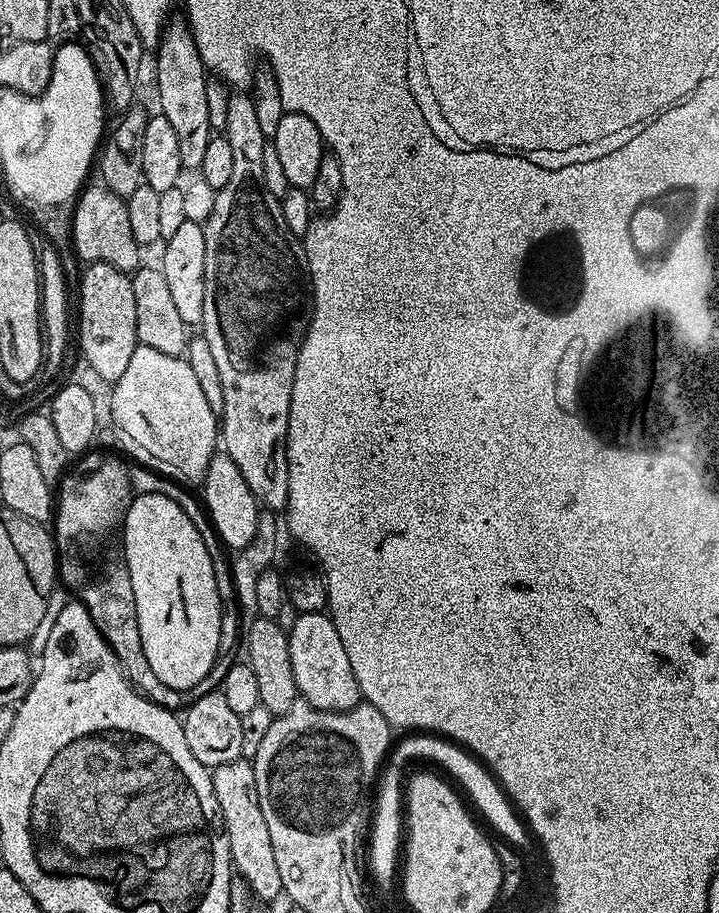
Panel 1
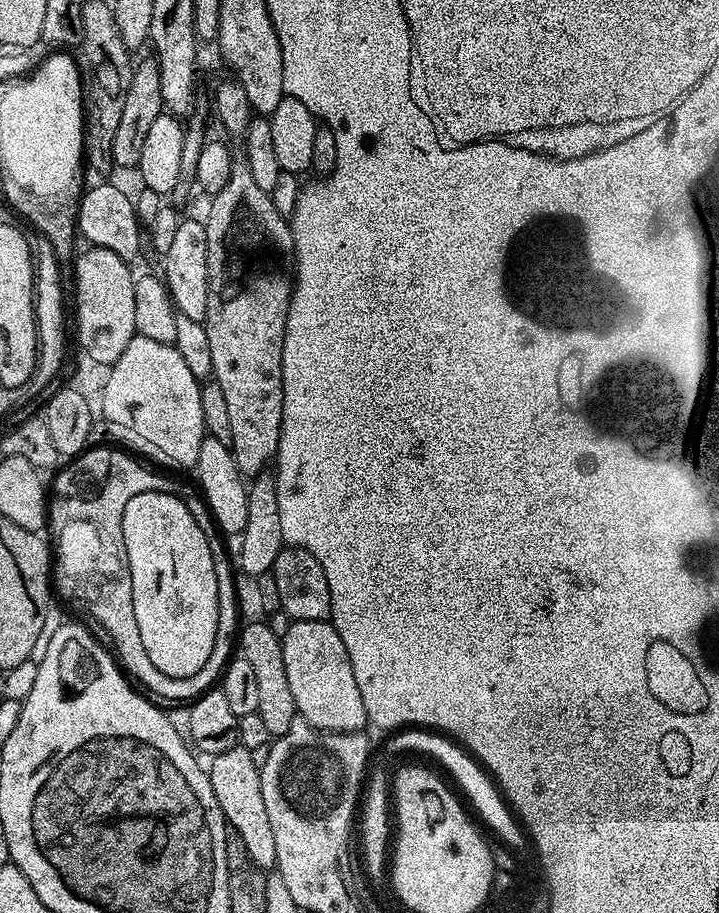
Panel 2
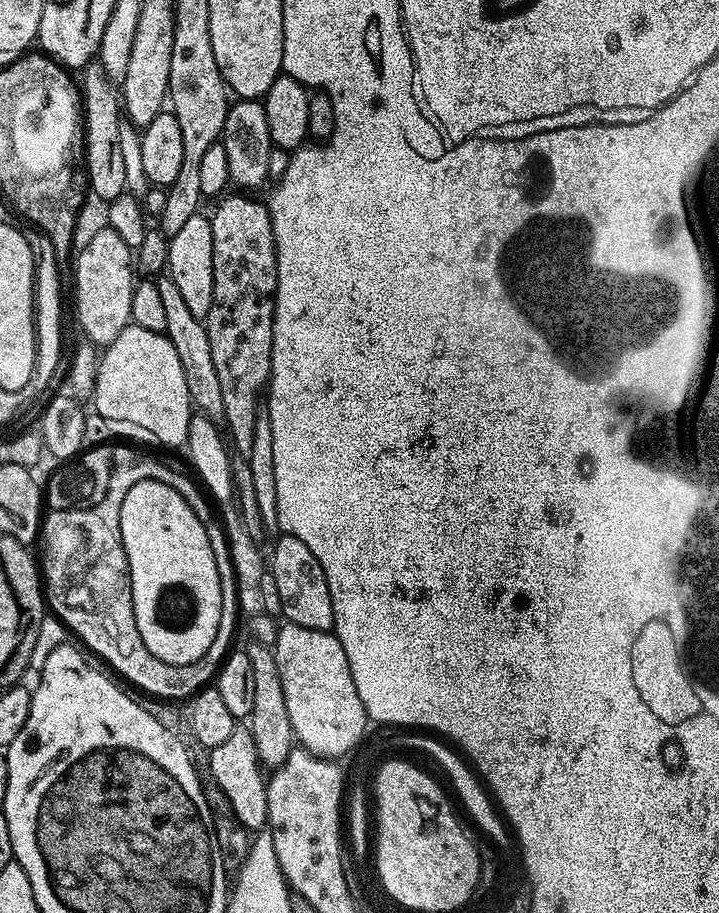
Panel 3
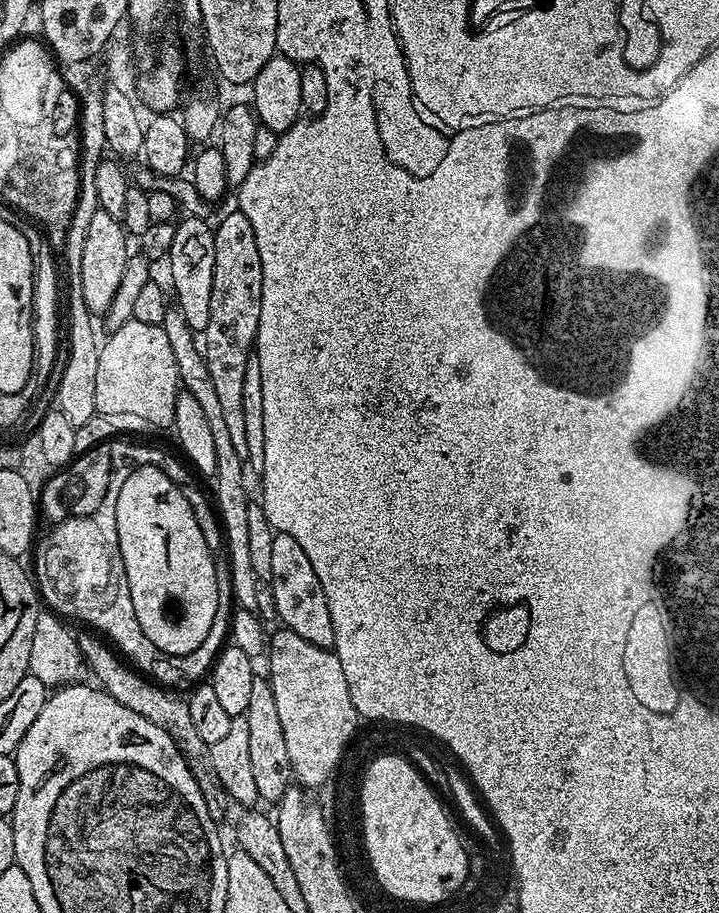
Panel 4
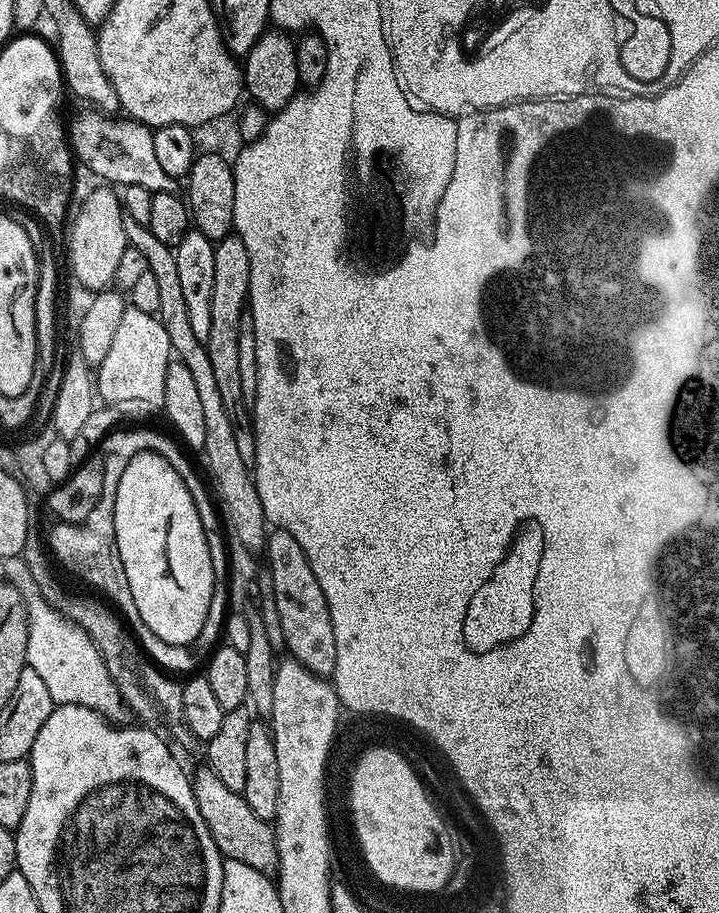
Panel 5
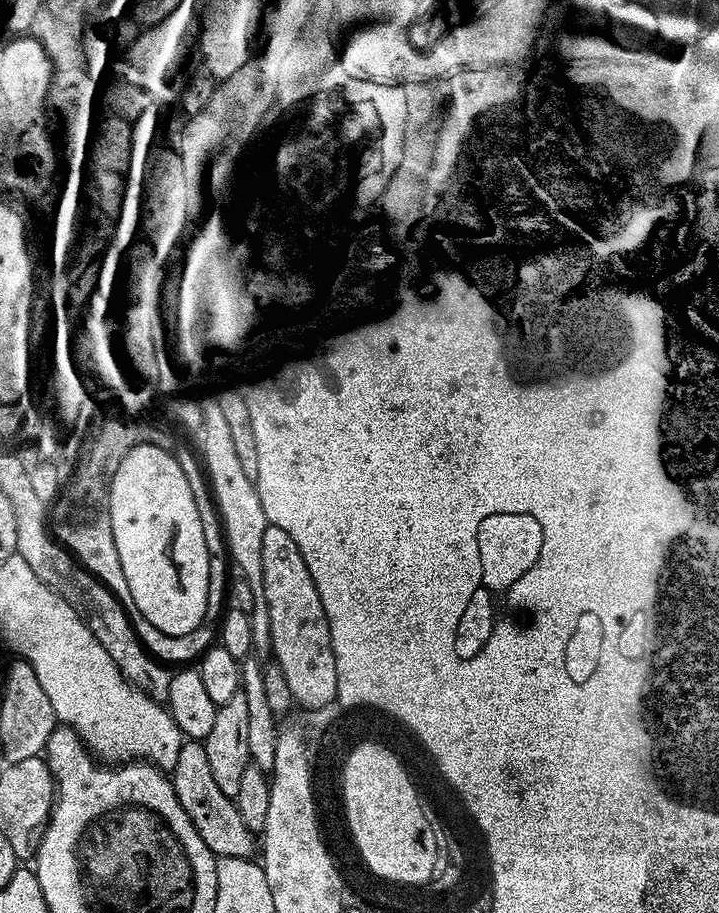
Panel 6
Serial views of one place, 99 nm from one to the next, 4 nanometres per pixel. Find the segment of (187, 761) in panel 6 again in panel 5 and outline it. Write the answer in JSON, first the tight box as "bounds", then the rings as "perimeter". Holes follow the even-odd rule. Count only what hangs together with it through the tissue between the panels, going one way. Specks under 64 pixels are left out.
{"bounds":[191,768,278,877],"perimeter":[[[201,768],[197,776],[191,777],[194,802],[198,802],[198,814],[202,814],[202,822],[206,822],[206,830],[210,830],[210,838],[214,838],[220,855],[225,860],[242,862],[262,875],[271,877],[278,869],[278,850],[273,825],[258,818],[258,814],[254,814],[250,806],[246,806],[243,795],[230,790],[230,786],[225,786],[211,768]]]}

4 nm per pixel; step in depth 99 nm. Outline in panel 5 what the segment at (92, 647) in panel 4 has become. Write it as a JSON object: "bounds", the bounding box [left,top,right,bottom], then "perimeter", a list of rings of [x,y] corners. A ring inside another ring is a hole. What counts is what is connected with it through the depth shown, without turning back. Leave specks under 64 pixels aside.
{"bounds":[22,534,198,747],"perimeter":[[[29,534],[26,538],[22,559],[28,565],[28,574],[35,582],[36,591],[40,593],[40,597],[54,610],[63,614],[67,620],[74,621],[88,635],[90,642],[94,642],[102,662],[106,662],[106,670],[110,674],[110,678],[114,678],[114,686],[118,686],[118,694],[124,700],[125,709],[131,715],[133,712],[140,719],[137,721],[151,726],[153,729],[163,730],[173,741],[176,739],[182,747],[197,747],[198,741],[186,726],[182,714],[183,683],[165,672],[159,664],[154,663],[146,655],[144,649],[140,647],[140,643],[133,636],[132,629],[125,625],[116,609],[95,595],[75,596],[74,593],[67,592],[60,585],[59,578],[56,577],[57,569],[50,559],[41,537],[39,540],[36,534]]]}

